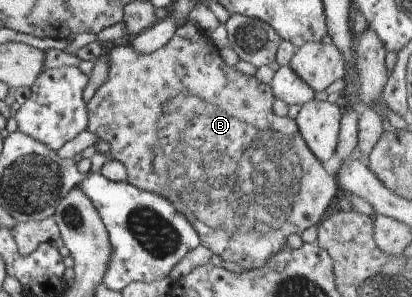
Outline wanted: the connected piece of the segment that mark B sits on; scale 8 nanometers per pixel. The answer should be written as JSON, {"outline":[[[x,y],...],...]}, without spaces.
{"outline":[[[187,19],[181,26],[176,29],[176,32],[171,36],[171,39],[161,48],[155,50],[155,52],[151,52],[151,54],[138,54],[133,50],[133,48],[129,45],[126,46],[115,46],[112,50],[107,52],[105,56],[105,60],[107,60],[107,79],[97,90],[95,90],[95,94],[89,103],[86,105],[87,112],[87,125],[86,129],[88,132],[91,132],[95,137],[107,142],[109,144],[110,153],[117,160],[121,162],[126,169],[126,181],[128,184],[131,184],[133,187],[137,189],[143,189],[148,191],[149,193],[155,193],[164,197],[167,201],[170,201],[175,208],[177,208],[177,212],[181,212],[187,220],[191,221],[191,226],[195,230],[195,233],[198,237],[198,244],[202,247],[206,248],[212,254],[216,254],[221,258],[221,261],[225,262],[225,266],[228,266],[232,261],[233,264],[238,264],[244,270],[247,269],[255,269],[265,264],[266,260],[269,259],[272,255],[275,255],[283,246],[286,244],[286,240],[290,235],[300,235],[305,229],[317,225],[317,221],[321,220],[321,215],[325,208],[329,205],[331,200],[334,198],[334,194],[337,191],[337,186],[334,178],[329,176],[325,170],[321,167],[321,164],[313,157],[313,154],[307,149],[307,146],[303,143],[301,136],[299,135],[298,129],[296,128],[296,123],[291,118],[285,117],[277,117],[274,116],[271,112],[271,101],[273,100],[272,93],[270,92],[270,87],[268,84],[260,84],[254,76],[246,76],[243,75],[239,70],[236,70],[234,67],[226,66],[221,60],[218,49],[212,44],[209,36],[203,34],[201,32],[201,28],[190,19]]]}

